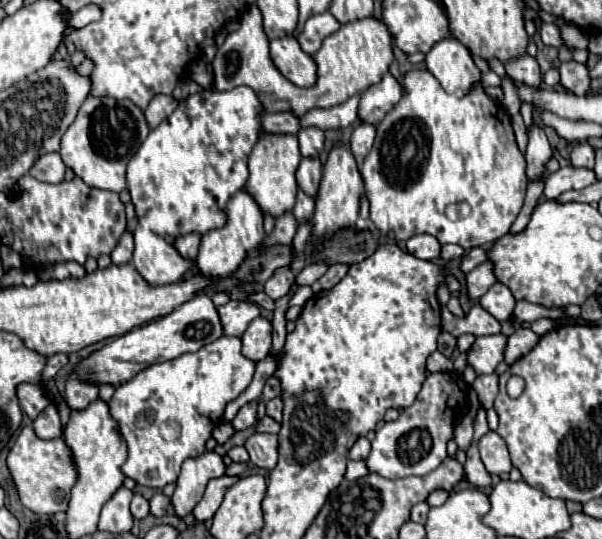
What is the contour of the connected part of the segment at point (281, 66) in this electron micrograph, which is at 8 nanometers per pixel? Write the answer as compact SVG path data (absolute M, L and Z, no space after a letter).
M295 37L275 39L269 43L273 65L283 77L299 87L311 87L317 79L317 65L311 55L303 55Z

